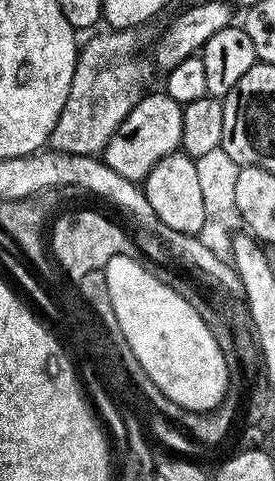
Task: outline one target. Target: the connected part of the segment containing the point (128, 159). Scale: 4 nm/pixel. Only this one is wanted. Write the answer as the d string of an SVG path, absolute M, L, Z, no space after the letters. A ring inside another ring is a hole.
M148 92L136 103L133 111L129 111L121 127L109 139L102 151L101 160L113 167L117 175L125 175L125 179L136 183L142 182L157 162L180 148L182 114L183 106L169 99L167 92Z

